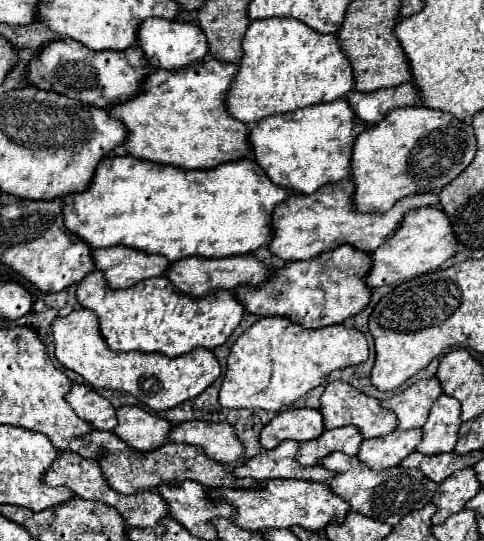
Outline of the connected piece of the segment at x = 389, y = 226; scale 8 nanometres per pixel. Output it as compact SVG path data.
M351 178L339 180L335 184L325 184L315 194L307 194L307 196L291 194L273 212L273 236L267 244L267 248L285 262L309 260L309 258L319 256L321 252L337 248L341 244L349 244L349 246L369 254L397 230L397 226L401 224L403 214L407 210L439 204L439 200L435 198L435 192L425 192L425 194L415 194L415 196L409 196L409 198L397 202L389 212L361 214L361 212L353 210L351 194L353 194Z

